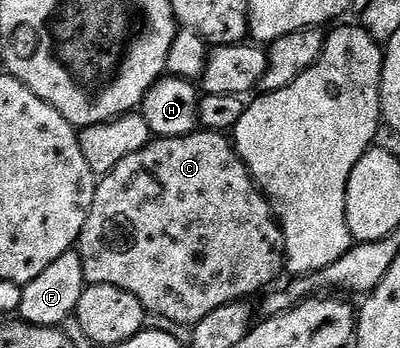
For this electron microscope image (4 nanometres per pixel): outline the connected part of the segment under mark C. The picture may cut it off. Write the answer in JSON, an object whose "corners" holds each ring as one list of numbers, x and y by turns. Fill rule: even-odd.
{"corners":[[204,128,182,138,154,137,139,152,131,152,131,156,119,160,119,164,115,164,115,168,111,168,111,172,98,181,91,212,87,212,87,224,83,224,81,239,75,249,83,260,83,276,88,285,115,284,115,288,123,288,123,292,131,292,131,296,140,300,146,312,167,316,170,320,190,327,193,323,203,320,203,316,215,312,215,308,252,299,252,294,260,295,266,288,272,287,274,285,272,282,285,270,283,232,268,200,265,199,265,193,257,187,257,182,249,174,241,157,237,155,237,149,233,147,232,141,224,133]]}

